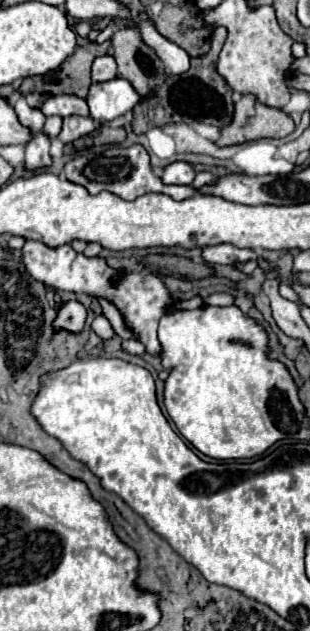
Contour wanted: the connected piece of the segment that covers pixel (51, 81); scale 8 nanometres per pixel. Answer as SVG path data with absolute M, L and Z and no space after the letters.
M105 40L103 44L89 42L89 46L79 46L57 72L49 72L45 76L25 78L19 90L23 94L27 92L51 92L51 94L75 94L79 98L85 98L89 86L91 86L91 62L97 56L113 54L111 40Z

